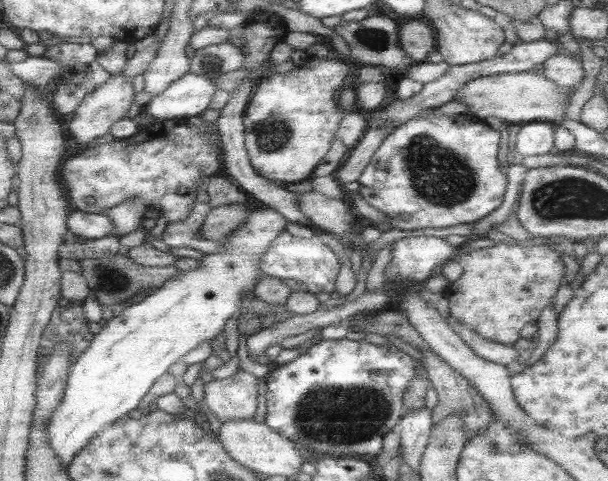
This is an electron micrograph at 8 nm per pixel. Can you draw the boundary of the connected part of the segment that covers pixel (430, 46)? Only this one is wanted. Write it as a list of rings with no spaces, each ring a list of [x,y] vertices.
[[[407,18],[399,24],[399,43],[416,62],[425,62],[427,54],[434,51],[434,31],[424,21]]]

